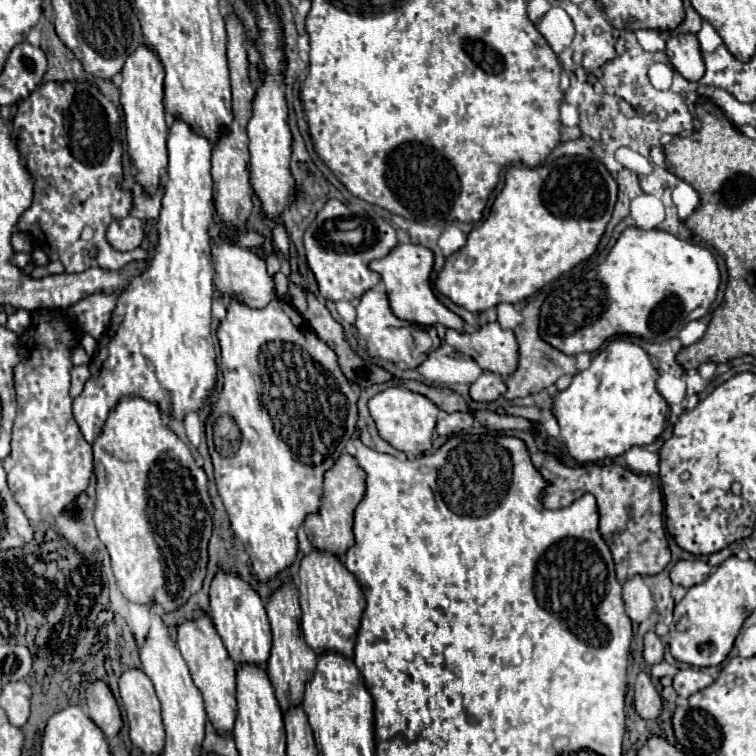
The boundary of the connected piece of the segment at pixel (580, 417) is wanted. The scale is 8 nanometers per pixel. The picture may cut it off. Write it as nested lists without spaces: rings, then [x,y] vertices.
[[[628,338],[610,340],[608,346],[592,358],[592,364],[586,370],[578,372],[572,378],[570,386],[558,392],[554,400],[552,414],[558,420],[560,438],[566,444],[570,456],[578,462],[598,462],[604,458],[616,458],[632,446],[646,446],[654,442],[662,434],[668,414],[668,404],[656,390],[656,380],[658,372],[643,348]]]

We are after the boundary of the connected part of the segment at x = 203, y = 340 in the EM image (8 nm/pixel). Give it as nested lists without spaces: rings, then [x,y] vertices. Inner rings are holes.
[[[176,118],[168,136],[168,182],[164,186],[162,212],[158,218],[158,244],[150,268],[134,278],[126,292],[118,296],[112,320],[98,342],[98,352],[90,360],[90,378],[80,396],[72,402],[74,418],[88,444],[100,436],[106,416],[122,398],[140,396],[154,402],[160,412],[182,420],[188,412],[200,412],[216,386],[216,354],[210,334],[210,304],[212,304],[212,256],[208,228],[214,218],[214,184],[210,174],[212,146],[206,138],[196,136],[188,124]]]

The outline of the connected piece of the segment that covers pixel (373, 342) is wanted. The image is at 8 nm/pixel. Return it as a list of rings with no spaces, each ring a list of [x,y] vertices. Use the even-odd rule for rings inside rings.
[[[372,288],[372,290],[364,292],[364,296],[360,298],[360,304],[356,306],[354,328],[356,328],[358,336],[364,338],[368,354],[374,356],[374,358],[384,358],[384,360],[390,360],[390,362],[404,362],[408,368],[418,368],[420,362],[424,360],[424,358],[412,356],[412,350],[414,350],[412,330],[414,330],[414,326],[404,322],[404,320],[398,320],[392,314],[390,304],[386,300],[386,292],[382,288]]]

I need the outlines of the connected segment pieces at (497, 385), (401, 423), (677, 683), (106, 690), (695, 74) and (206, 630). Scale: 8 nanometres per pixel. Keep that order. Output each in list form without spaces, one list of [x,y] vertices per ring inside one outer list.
[[[482,372],[482,376],[470,386],[470,398],[476,402],[492,402],[504,392],[506,392],[506,384],[494,372]]]
[[[392,386],[392,388],[386,388],[386,390],[378,392],[376,396],[372,396],[368,400],[368,410],[376,422],[378,434],[396,450],[420,456],[424,450],[428,450],[432,446],[432,430],[436,426],[440,410],[426,396],[410,392],[406,388]]]
[[[684,668],[684,670],[678,670],[678,674],[674,676],[674,684],[672,686],[678,692],[678,696],[688,698],[694,692],[710,686],[712,682],[714,682],[712,676],[702,672],[700,668]]]
[[[96,680],[86,686],[86,704],[94,724],[100,726],[108,740],[114,738],[122,728],[122,716],[114,694],[104,680]]]
[[[690,32],[668,38],[666,56],[670,64],[692,82],[698,82],[704,76],[704,58],[698,44],[698,38]]]
[[[202,616],[178,626],[178,648],[186,660],[194,686],[204,698],[208,722],[212,724],[214,732],[218,732],[218,736],[232,736],[236,722],[236,664],[228,656],[212,620]]]

